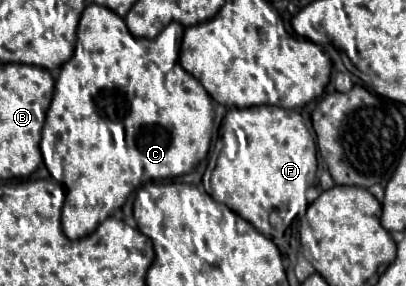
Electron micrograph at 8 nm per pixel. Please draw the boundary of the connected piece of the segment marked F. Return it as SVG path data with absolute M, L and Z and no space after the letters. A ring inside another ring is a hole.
M274 105L232 108L222 126L213 148L216 156L210 158L202 178L206 193L211 196L212 176L214 201L230 207L262 235L282 237L290 221L306 211L306 191L316 177L316 143L302 115Z

